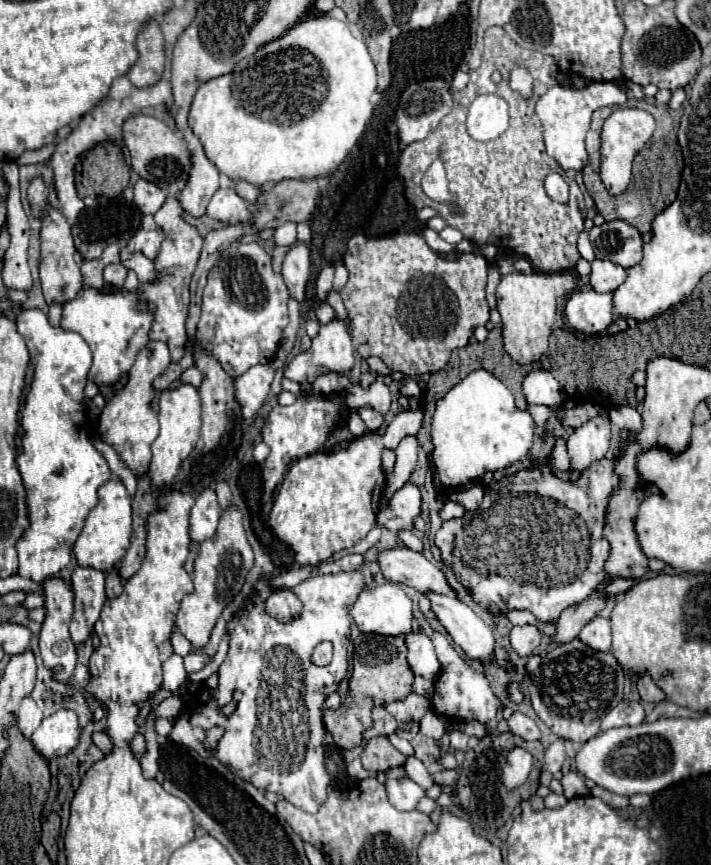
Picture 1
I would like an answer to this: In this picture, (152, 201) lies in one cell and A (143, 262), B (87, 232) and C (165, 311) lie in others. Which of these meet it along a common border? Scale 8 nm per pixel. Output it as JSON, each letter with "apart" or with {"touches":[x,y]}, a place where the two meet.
{"A":"apart","B":{"touches":[138,208]},"C":{"touches":[161,205]}}

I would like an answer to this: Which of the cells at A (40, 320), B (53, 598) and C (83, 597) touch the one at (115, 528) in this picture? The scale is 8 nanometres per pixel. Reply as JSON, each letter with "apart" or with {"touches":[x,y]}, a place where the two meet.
{"A":{"touches":[88,513]},"B":"apart","C":{"touches":[92,567]}}

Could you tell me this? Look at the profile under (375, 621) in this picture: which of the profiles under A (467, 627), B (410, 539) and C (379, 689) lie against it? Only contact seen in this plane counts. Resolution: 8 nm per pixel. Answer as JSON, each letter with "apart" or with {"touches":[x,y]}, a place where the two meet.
{"A":"apart","B":"apart","C":{"touches":[382,634]}}

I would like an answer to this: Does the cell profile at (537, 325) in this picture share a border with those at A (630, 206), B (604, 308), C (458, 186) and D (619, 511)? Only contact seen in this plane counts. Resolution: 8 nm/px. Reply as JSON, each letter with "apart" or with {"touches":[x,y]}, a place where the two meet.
{"A":"apart","B":{"touches":[572,292]},"C":{"touches":[553,273]},"D":"apart"}

